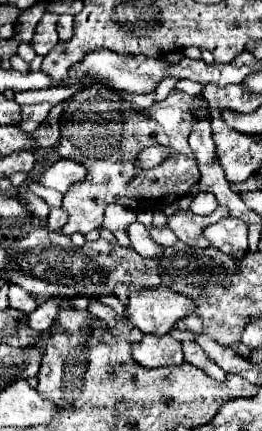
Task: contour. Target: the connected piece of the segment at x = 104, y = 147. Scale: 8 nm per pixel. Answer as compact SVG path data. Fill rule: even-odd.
M91 84L67 98L63 106L65 112L59 126L61 140L57 154L59 158L71 158L87 166L87 178L75 182L63 196L63 208L69 214L63 234L87 234L101 228L103 212L109 204L121 204L137 212L163 210L167 204L185 196L199 180L199 170L187 138L199 122L197 110L203 108L207 114L211 112L209 102L203 96L189 96L173 88L165 100L153 102L151 108L133 110L131 102L123 100L119 92L109 90L103 84ZM149 146L167 146L171 158L151 170L135 168L135 158Z

